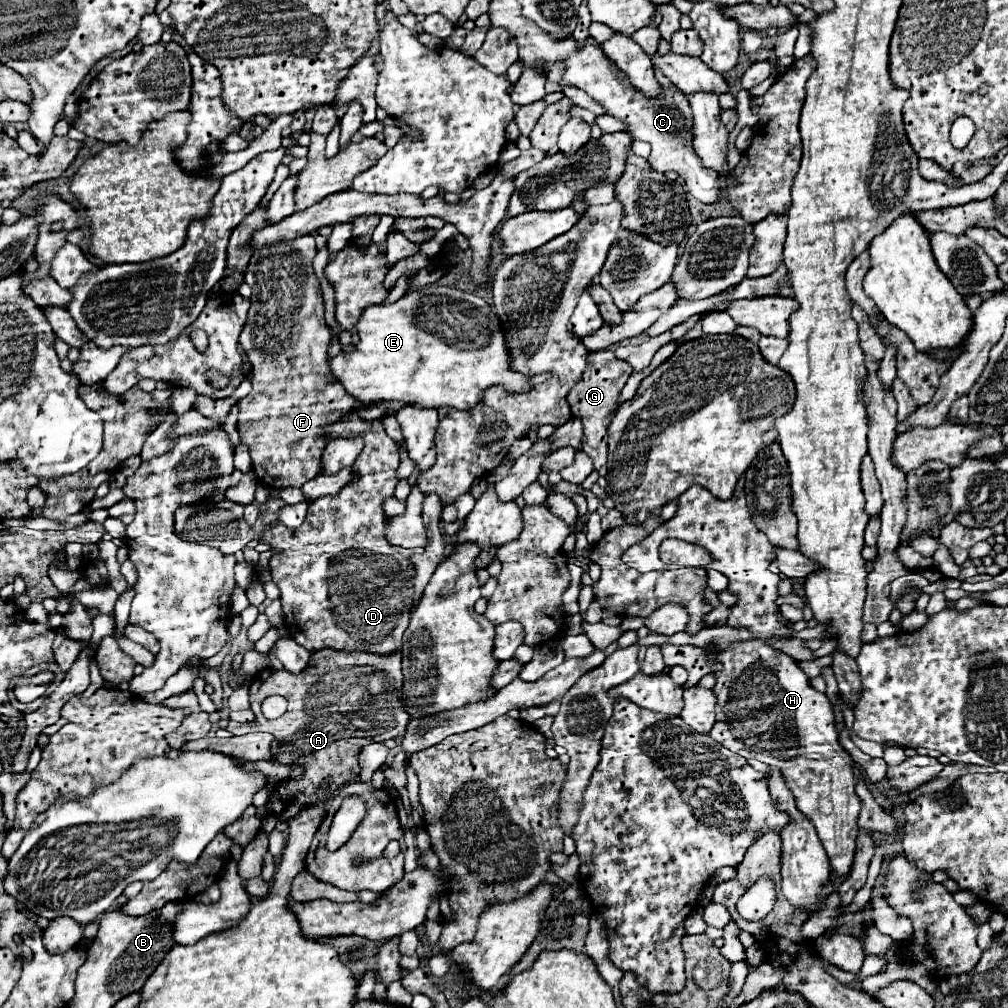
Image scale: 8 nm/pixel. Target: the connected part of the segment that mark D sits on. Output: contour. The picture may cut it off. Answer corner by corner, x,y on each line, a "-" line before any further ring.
374,423
362,439
366,445
354,463
360,473
360,481
346,485
334,497
310,501
306,521
298,529
290,529
278,523
262,537
268,547
282,547
282,553
274,555
274,559
270,561
270,573
272,581
280,589
280,603
288,635
308,651
320,651
328,647
336,651
366,651
374,655
398,653
402,651
402,635
414,609
416,569
410,557
412,553
416,553
416,549
394,547
386,543
382,535
382,531
386,529
382,501
394,495
394,487
398,483
398,445
386,435
384,427
380,427
378,423

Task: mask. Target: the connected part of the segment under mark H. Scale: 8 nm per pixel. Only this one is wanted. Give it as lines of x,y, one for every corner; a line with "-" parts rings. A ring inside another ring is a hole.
752,639
744,643
732,643
728,649
714,655
716,661
724,665
722,671
716,673
714,693
718,697
716,703
716,725
708,733
712,739
722,743
726,749
742,755
744,759
760,759
766,765
776,765
782,769
782,775
796,799
796,807
812,821
816,833
828,853
832,873
836,877
848,875
854,851
856,851
856,835
858,835
858,813
860,799
854,793
854,773
852,773
852,757
838,743
838,731
834,725
834,713
828,697
818,693
810,683
798,663
774,651
770,645

